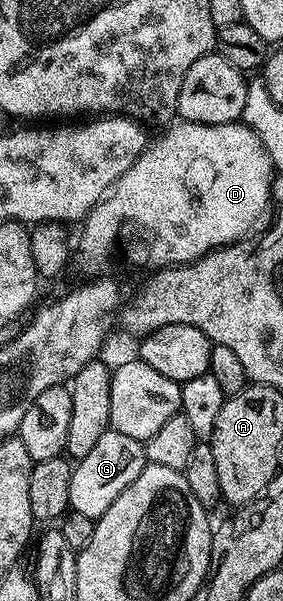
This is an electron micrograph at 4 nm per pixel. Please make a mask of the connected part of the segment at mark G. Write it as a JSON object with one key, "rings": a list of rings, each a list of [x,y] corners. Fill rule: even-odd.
{"rings":[[[108,430],[100,434],[96,446],[82,460],[73,465],[74,482],[70,486],[71,509],[85,516],[100,517],[106,513],[108,506],[120,498],[120,494],[146,468],[146,445],[136,438],[128,438],[128,434]]]}

